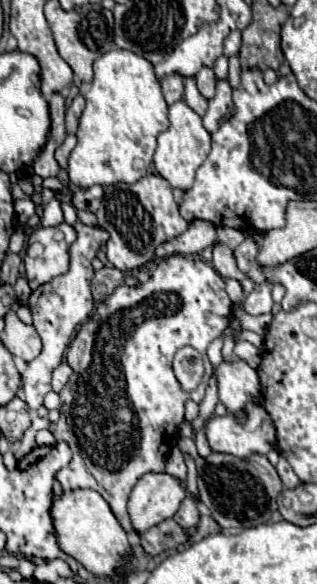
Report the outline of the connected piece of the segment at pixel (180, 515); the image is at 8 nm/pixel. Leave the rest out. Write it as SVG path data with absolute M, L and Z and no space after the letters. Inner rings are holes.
M187 496L181 502L181 508L177 510L177 514L173 516L173 520L181 526L181 528L193 528L199 522L199 512L197 512L197 504L191 496Z

